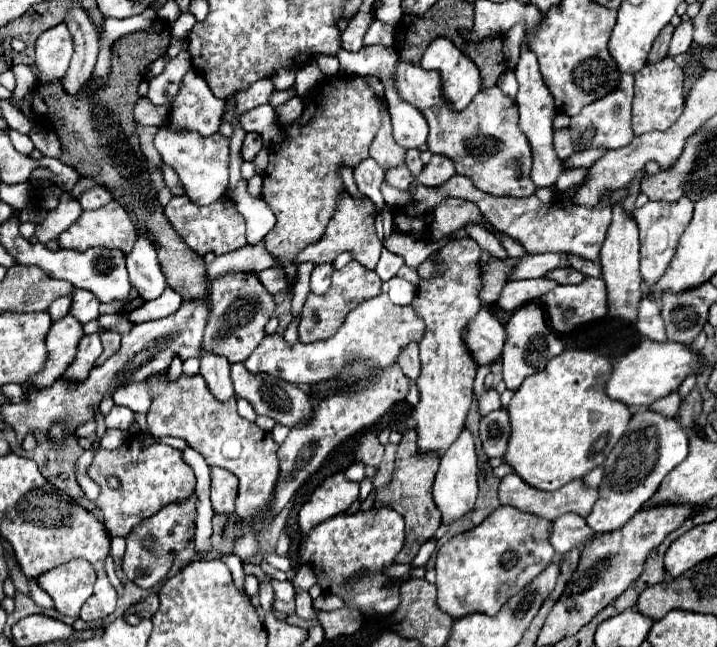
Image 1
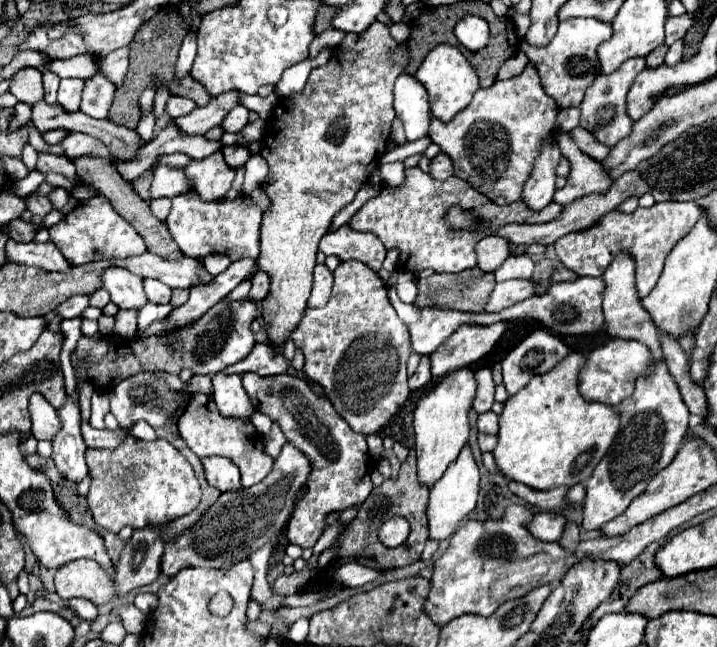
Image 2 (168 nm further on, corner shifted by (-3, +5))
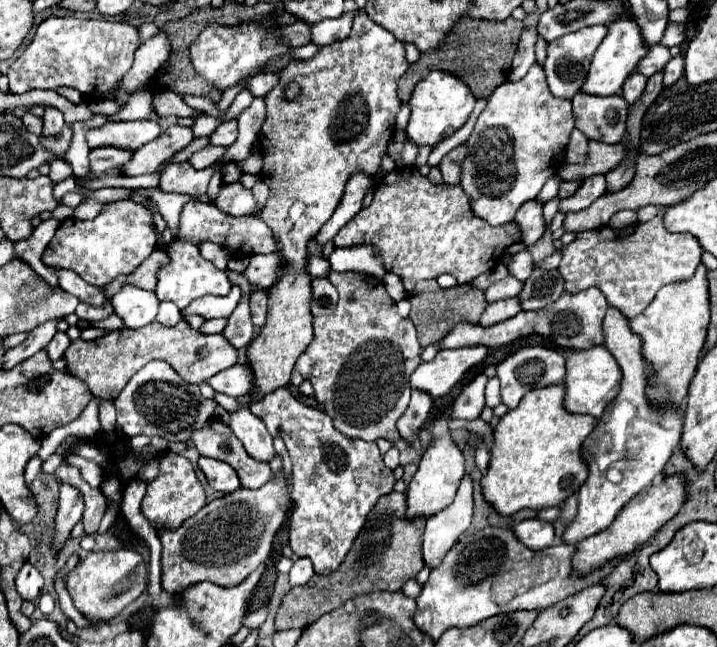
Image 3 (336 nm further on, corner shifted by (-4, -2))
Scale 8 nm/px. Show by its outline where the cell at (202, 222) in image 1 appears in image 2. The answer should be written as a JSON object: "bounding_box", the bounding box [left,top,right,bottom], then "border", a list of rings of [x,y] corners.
{"bounding_box":[166,192,262,262],"border":[[[184,192],[172,198],[172,210],[166,218],[168,230],[180,250],[190,256],[206,256],[210,252],[220,252],[226,254],[232,262],[242,260],[246,256],[256,258],[260,248],[258,248],[258,236],[260,236],[260,222],[262,222],[262,212],[260,208],[248,198],[248,196],[238,196],[236,200],[222,200],[222,202],[204,202],[198,198],[196,192]]]}

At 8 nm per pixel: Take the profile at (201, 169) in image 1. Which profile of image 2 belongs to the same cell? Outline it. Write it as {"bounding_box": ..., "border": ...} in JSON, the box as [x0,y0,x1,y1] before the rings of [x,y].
{"bounding_box":[184,150,236,202],"border":[[[220,150],[202,160],[190,160],[184,170],[190,188],[198,192],[198,196],[202,196],[206,202],[224,198],[236,176],[236,170],[226,164]]]}

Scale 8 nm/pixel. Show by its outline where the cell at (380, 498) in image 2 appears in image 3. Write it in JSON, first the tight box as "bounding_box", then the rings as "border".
{"bounding_box":[275,493,425,629],"border":[[[389,493],[375,509],[369,513],[367,523],[359,537],[355,539],[345,561],[339,565],[333,575],[315,575],[307,585],[293,587],[281,601],[281,607],[275,617],[275,629],[305,629],[321,615],[333,611],[347,599],[365,595],[371,591],[401,591],[403,583],[413,579],[423,567],[421,553],[421,531],[425,519],[407,521],[405,519],[405,493]]]}

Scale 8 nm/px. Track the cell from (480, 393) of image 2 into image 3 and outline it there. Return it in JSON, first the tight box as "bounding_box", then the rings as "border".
{"bounding_box":[451,373,487,419],"border":[[[485,373],[477,375],[469,385],[465,385],[451,405],[451,417],[477,419],[481,415],[481,409],[485,407],[485,385],[487,385]]]}

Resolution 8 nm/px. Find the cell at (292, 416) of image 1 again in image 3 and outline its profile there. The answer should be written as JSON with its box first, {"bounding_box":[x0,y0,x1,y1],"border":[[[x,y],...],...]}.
{"bounding_box":[249,389,395,575],"border":[[[277,389],[249,405],[273,437],[281,437],[293,461],[289,545],[297,557],[309,557],[315,573],[331,575],[349,553],[379,497],[393,491],[395,475],[385,469],[375,441],[353,441],[333,427],[325,411],[297,401],[289,389]]]}

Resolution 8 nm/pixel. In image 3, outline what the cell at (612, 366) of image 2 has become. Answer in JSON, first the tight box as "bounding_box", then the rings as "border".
{"bounding_box":[565,345,621,419],"border":[[[603,345],[587,351],[569,351],[565,357],[565,367],[565,409],[569,413],[583,413],[599,419],[599,415],[603,415],[603,411],[607,409],[607,403],[615,399],[621,387],[621,371],[613,355]]]}

